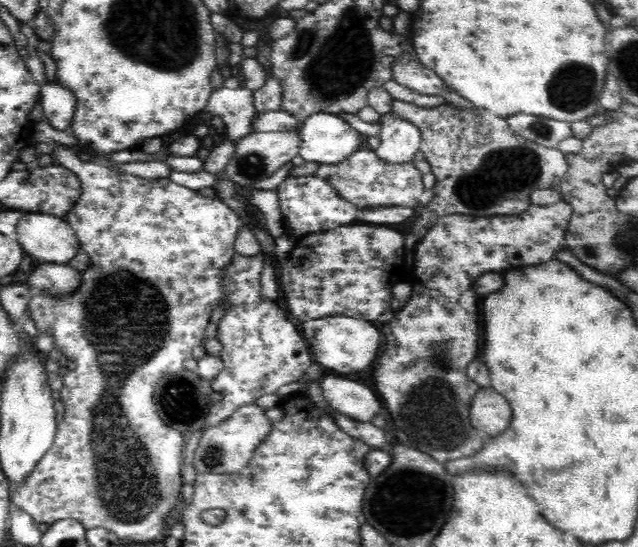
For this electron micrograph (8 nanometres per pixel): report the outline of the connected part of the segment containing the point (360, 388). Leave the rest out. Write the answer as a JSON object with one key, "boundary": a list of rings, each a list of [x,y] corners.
{"boundary":[[[324,376],[320,387],[328,405],[339,414],[355,421],[369,422],[381,412],[381,402],[371,384],[361,384],[351,378]]]}

